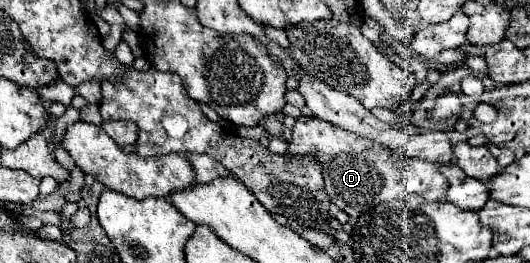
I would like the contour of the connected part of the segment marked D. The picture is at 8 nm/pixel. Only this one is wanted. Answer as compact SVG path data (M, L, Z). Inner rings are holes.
M300 116L294 124L292 140L288 142L288 154L318 154L318 160L324 170L326 192L330 200L344 210L350 218L362 216L374 204L390 202L390 200L406 200L408 196L420 194L426 196L428 192L444 192L448 188L448 180L442 176L436 164L424 160L396 160L392 152L382 144L372 144L362 136L342 130L334 124L328 124L318 118Z

